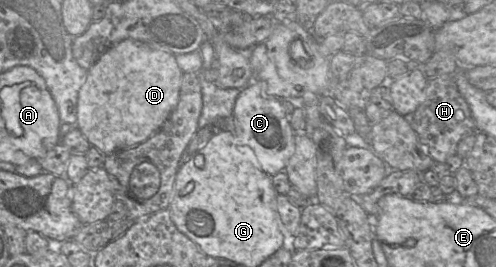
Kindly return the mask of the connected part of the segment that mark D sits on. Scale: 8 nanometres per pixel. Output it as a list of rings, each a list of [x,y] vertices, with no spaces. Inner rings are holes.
[[[125,39],[106,50],[88,70],[87,79],[79,91],[76,126],[90,145],[105,155],[139,145],[155,134],[176,108],[183,74],[171,52]]]

